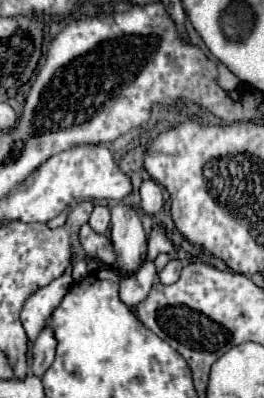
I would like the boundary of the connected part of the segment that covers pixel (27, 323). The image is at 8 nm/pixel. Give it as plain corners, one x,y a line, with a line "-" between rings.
67,272
61,278
53,280
49,286
37,290
23,306
21,322
31,342
37,340
37,334
45,328
45,322
49,322
49,314
61,304
61,298
69,292
69,286
73,284
73,276

